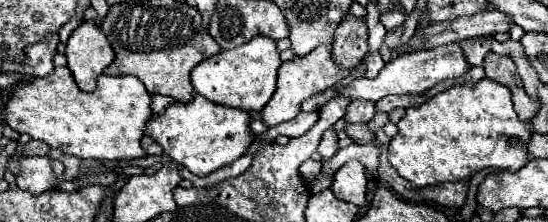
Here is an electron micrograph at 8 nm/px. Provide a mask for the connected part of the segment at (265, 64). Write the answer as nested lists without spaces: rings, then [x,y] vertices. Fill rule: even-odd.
[[[258,35],[252,41],[248,41],[246,45],[240,45],[236,49],[230,51],[220,51],[218,55],[198,63],[192,69],[192,87],[194,93],[226,105],[226,107],[234,107],[234,109],[242,109],[242,111],[260,111],[272,97],[274,89],[276,89],[276,73],[278,67],[282,65],[280,61],[280,53],[276,49],[276,43],[270,37]]]

